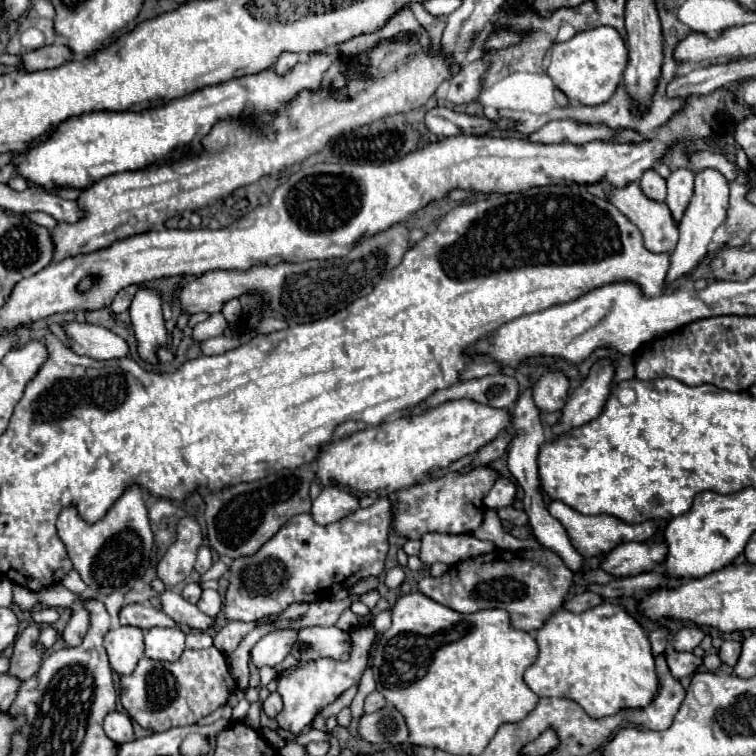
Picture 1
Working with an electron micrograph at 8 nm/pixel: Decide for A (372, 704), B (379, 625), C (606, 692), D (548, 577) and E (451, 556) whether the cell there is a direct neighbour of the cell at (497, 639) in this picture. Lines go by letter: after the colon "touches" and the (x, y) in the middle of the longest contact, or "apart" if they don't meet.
A: touches (382, 695)
B: touches (390, 624)
C: touches (528, 666)
D: touches (475, 611)
E: apart

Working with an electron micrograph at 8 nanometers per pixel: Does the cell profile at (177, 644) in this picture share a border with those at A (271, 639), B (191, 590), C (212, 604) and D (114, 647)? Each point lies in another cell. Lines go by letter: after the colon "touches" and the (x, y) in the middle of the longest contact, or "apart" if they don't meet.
A: apart
B: apart
C: apart
D: touches (144, 643)

